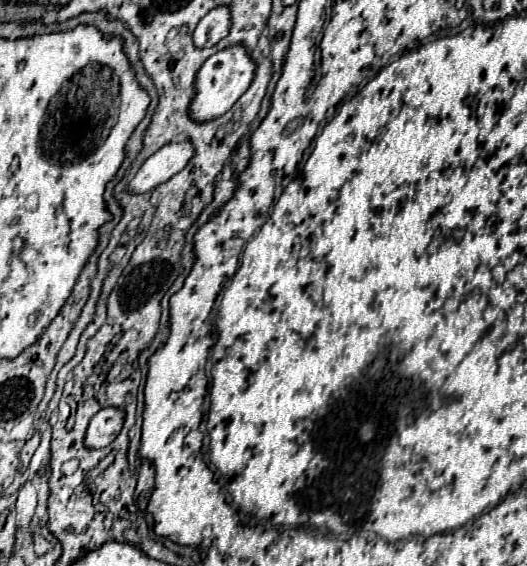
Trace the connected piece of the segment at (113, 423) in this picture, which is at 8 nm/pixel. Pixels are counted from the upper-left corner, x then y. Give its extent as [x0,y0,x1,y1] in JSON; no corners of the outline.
[85,406,125,448]

